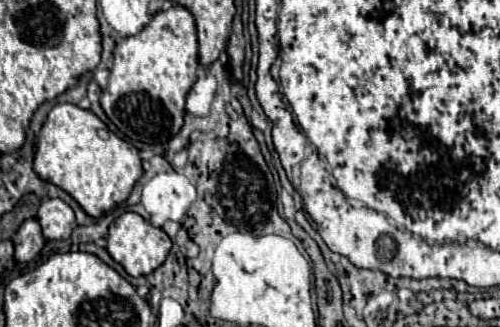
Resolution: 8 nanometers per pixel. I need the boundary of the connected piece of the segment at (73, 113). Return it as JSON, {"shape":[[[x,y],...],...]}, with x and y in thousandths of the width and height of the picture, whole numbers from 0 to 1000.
{"shape":[[[116,315],[96,346],[72,437],[68,468],[68,523],[84,554],[96,554],[120,578],[128,578],[148,615],[186,667],[198,667],[208,645],[228,633],[240,615],[252,615],[268,560],[284,541],[284,492],[276,456],[248,425],[232,419],[184,339],[160,333],[144,315]]]}

